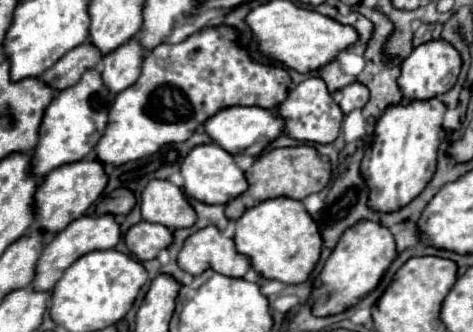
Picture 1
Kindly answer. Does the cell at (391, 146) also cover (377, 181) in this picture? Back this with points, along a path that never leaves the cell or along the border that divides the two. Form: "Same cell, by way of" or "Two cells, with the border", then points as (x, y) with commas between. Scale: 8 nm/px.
Same cell, by way of (387, 177)

